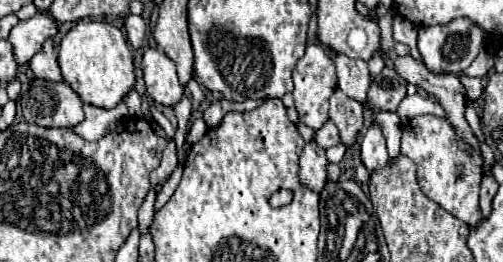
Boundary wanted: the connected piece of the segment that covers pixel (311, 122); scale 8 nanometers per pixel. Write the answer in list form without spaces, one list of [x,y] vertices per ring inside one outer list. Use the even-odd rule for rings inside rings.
[[[309,43],[305,49],[305,55],[297,61],[293,69],[293,83],[295,83],[295,109],[299,113],[301,123],[305,123],[311,129],[321,129],[321,125],[329,119],[329,97],[337,89],[337,71],[335,61],[329,55],[329,51],[321,43]]]

